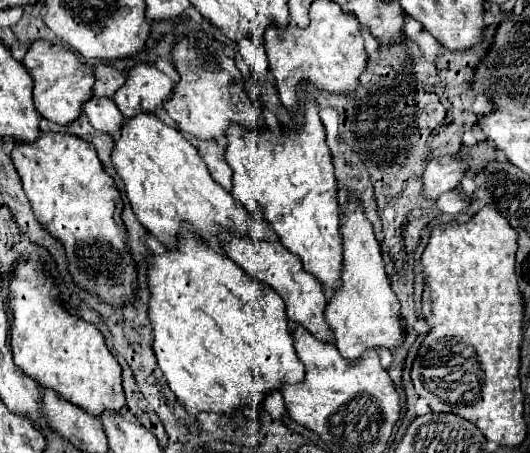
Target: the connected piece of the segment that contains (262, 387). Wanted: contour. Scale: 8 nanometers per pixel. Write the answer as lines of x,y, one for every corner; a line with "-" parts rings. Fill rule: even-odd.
189,222
183,224
175,248
163,248
163,254
147,256
147,276
151,292
149,320
153,326
153,352
169,388
187,412
197,414
207,410
235,414
243,404
259,410
267,392
279,390
283,382
295,384
303,380
305,368
295,356
283,300
275,296
271,288
265,288
265,302
259,302
263,294
259,284
241,266
235,266
235,262
219,254
213,244
195,234

